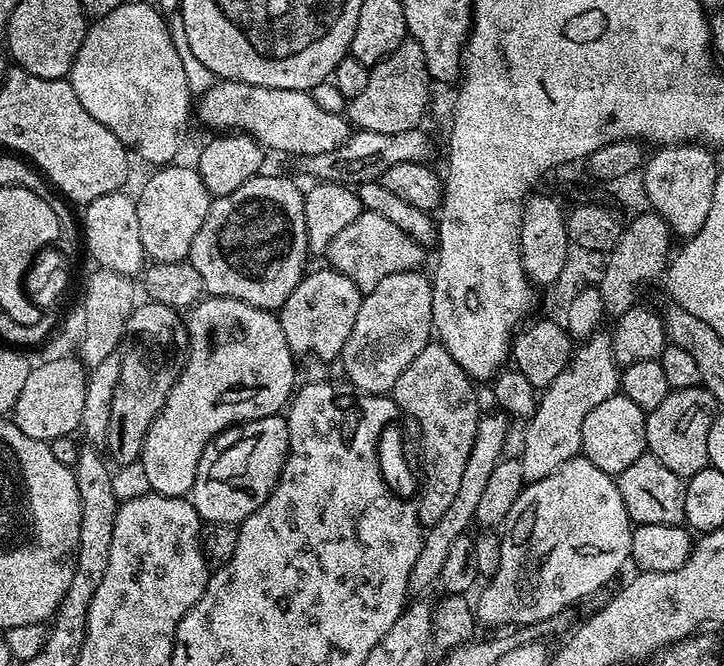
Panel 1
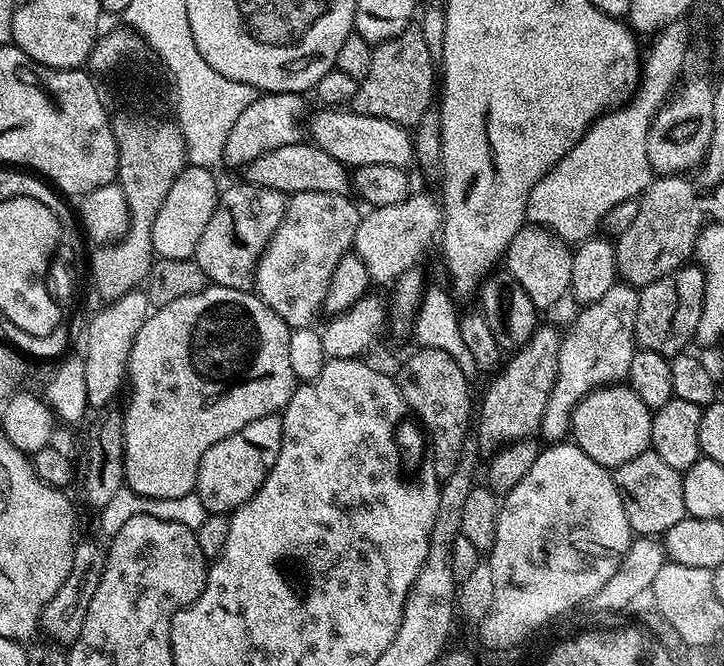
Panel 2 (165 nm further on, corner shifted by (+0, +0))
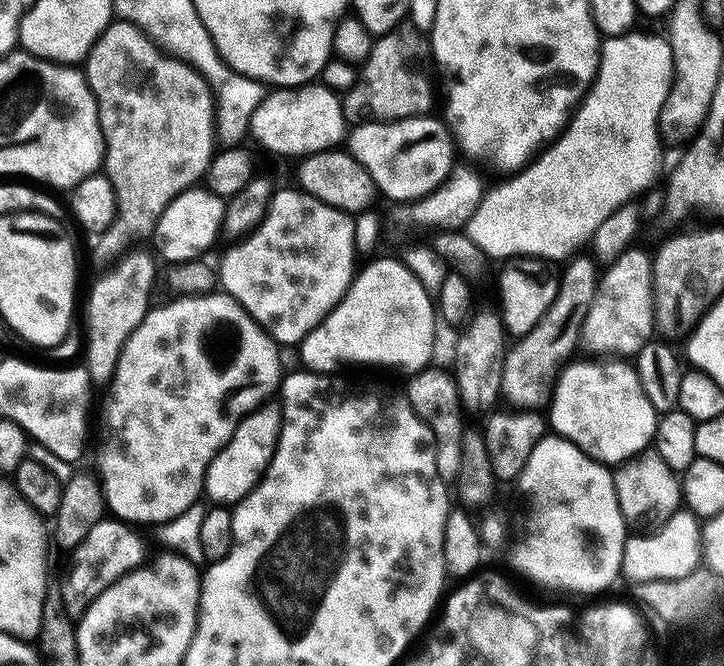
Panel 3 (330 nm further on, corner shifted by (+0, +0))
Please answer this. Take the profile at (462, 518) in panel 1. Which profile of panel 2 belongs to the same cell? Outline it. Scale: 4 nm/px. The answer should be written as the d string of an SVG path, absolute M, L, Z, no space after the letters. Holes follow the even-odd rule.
M537 327L533 334L521 348L515 349L512 356L503 361L502 367L491 377L492 385L484 392L484 401L478 404L478 419L474 424L474 436L481 449L495 450L514 440L529 439L539 429L542 414L546 410L546 402L550 400L550 390L554 390L556 370L558 368L558 350L562 336L552 328Z

